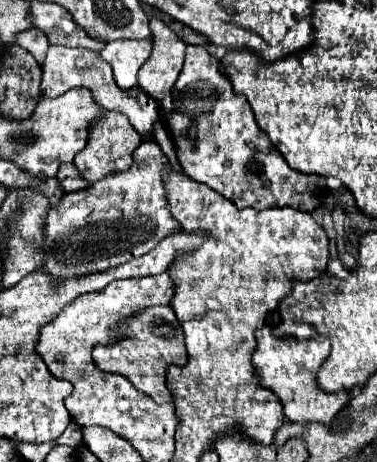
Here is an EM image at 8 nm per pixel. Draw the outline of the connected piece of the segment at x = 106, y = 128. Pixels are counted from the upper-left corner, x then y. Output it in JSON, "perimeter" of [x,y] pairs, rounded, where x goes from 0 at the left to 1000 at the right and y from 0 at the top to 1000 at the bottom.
{"perimeter":[[[273,240],[263,258],[236,266],[236,301],[220,327],[199,335],[199,361],[210,366],[215,383],[236,396],[252,396],[289,374],[316,374],[347,361],[347,331],[374,310],[374,292],[353,279],[342,258],[310,240]]]}

